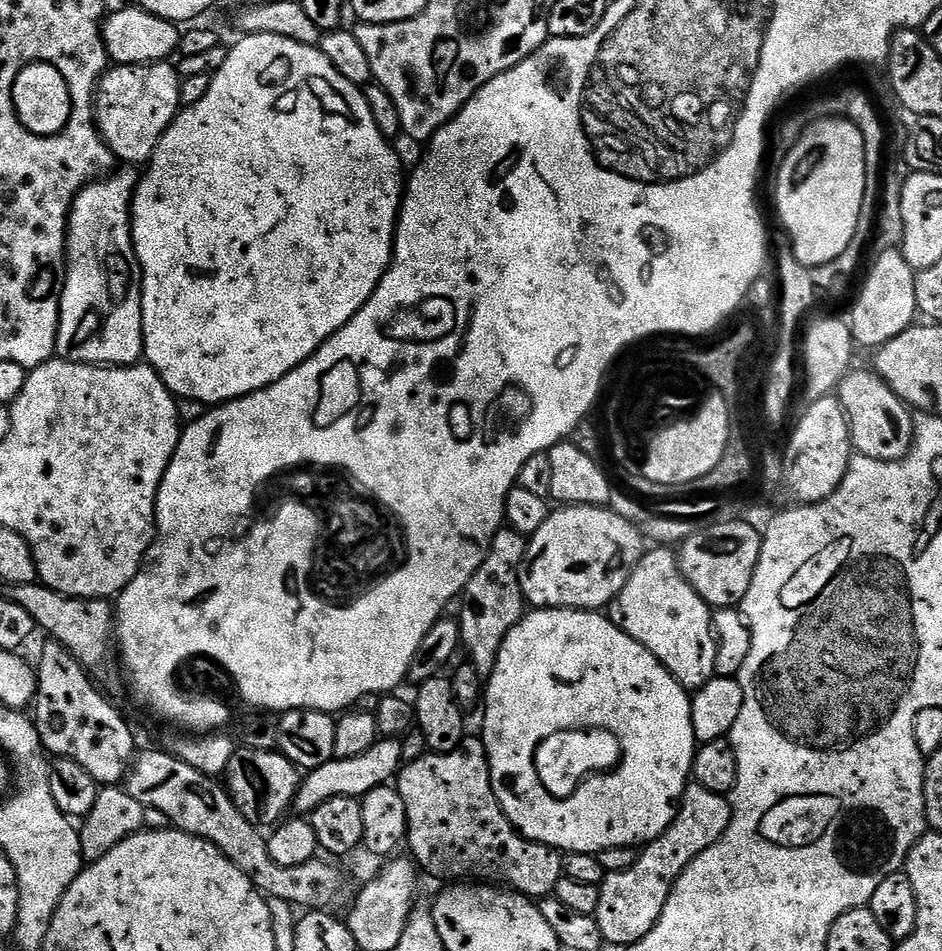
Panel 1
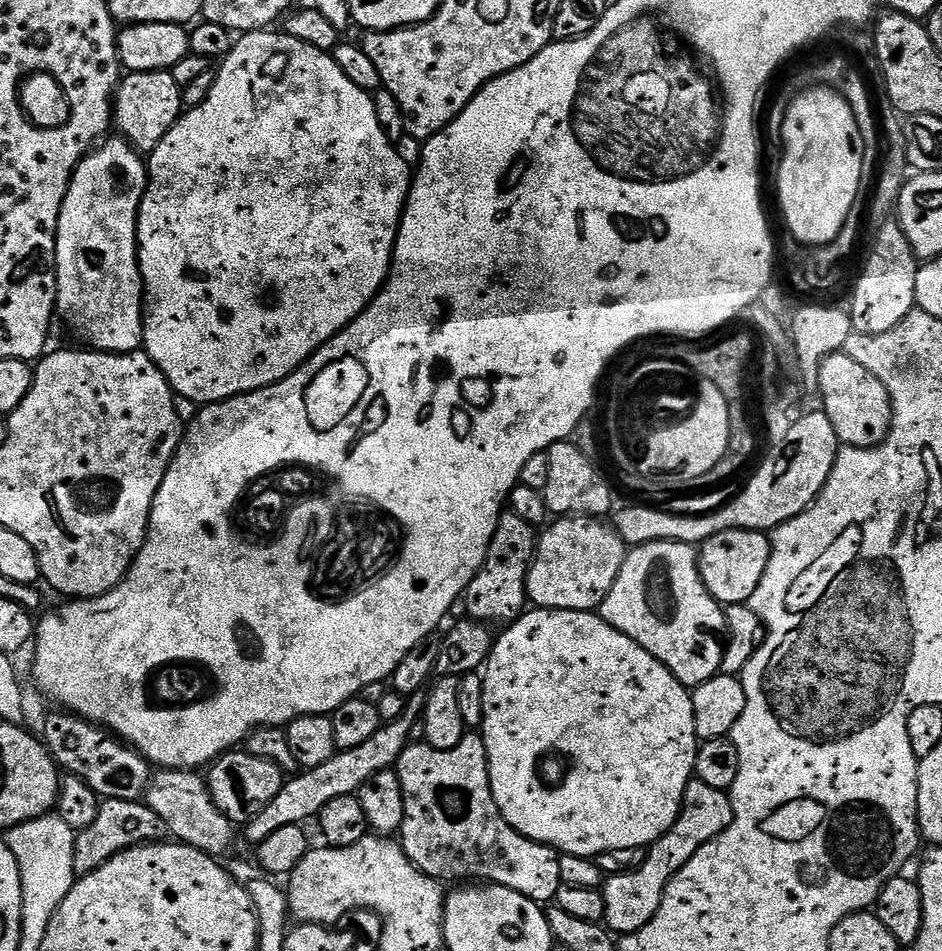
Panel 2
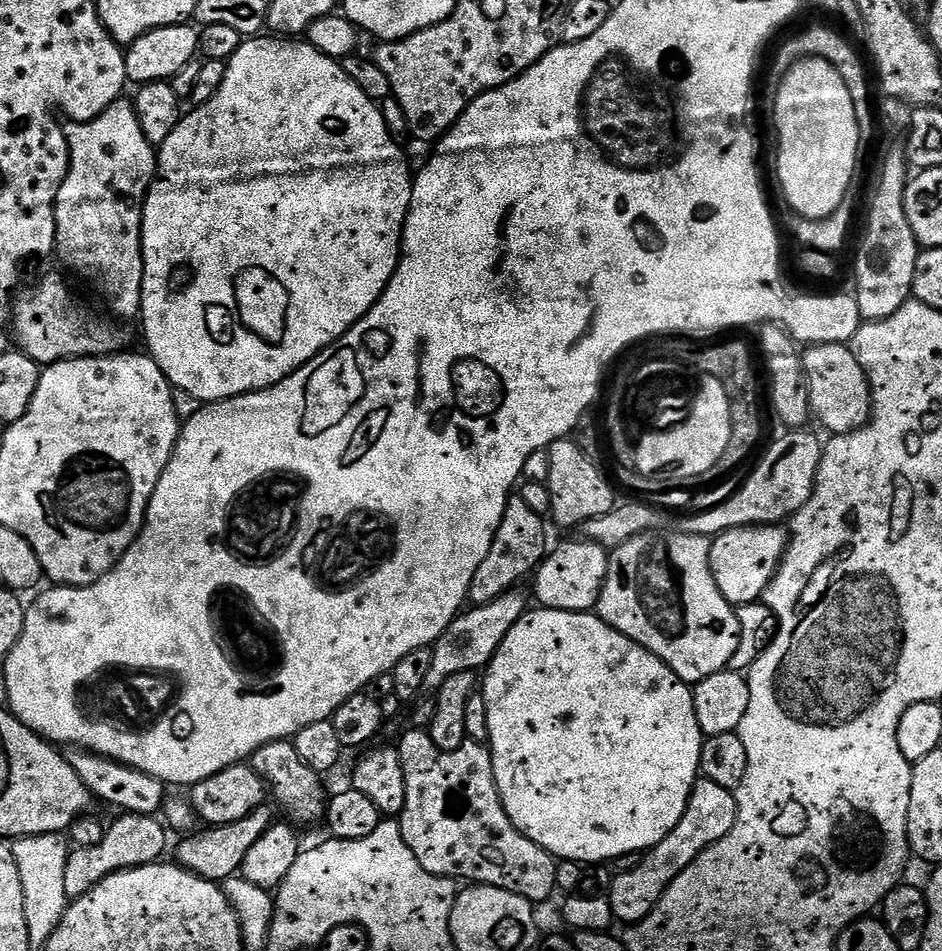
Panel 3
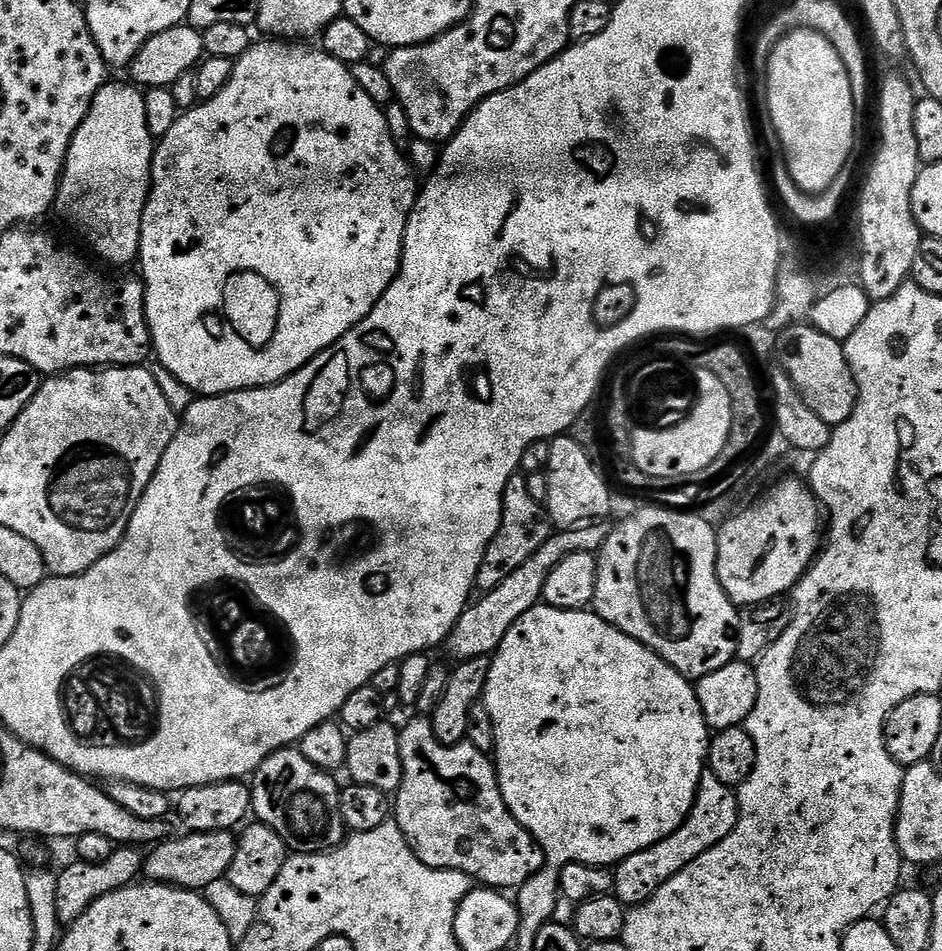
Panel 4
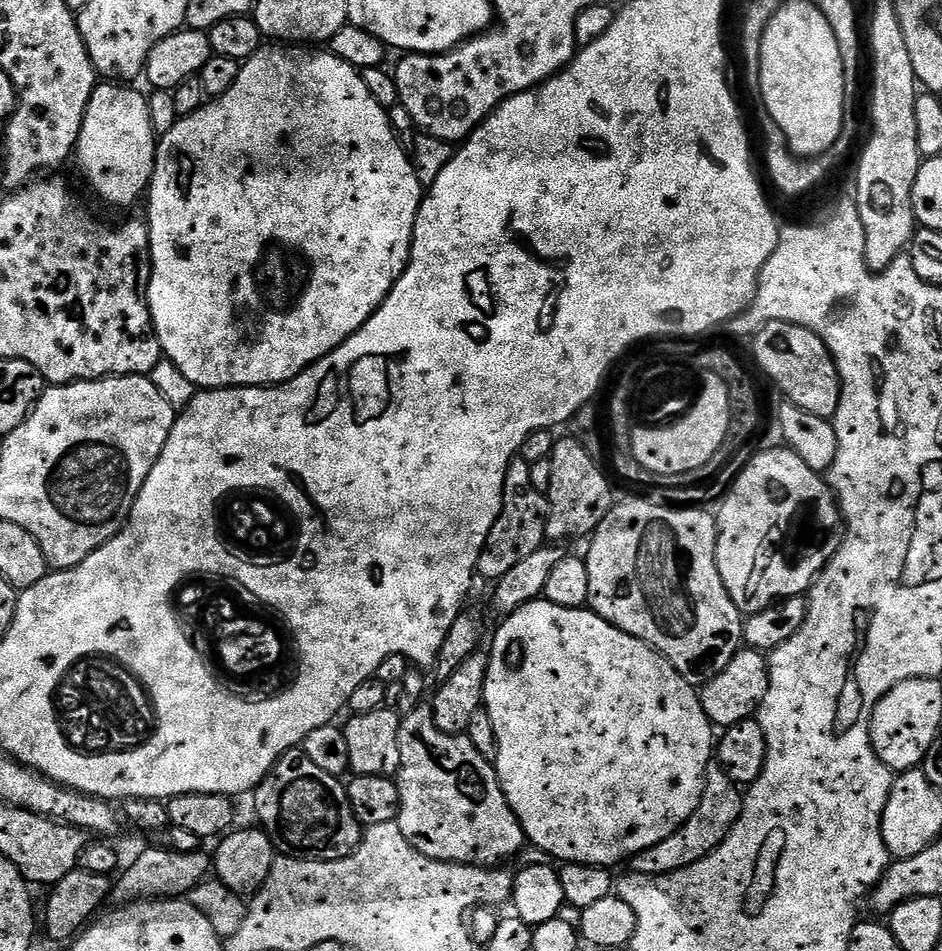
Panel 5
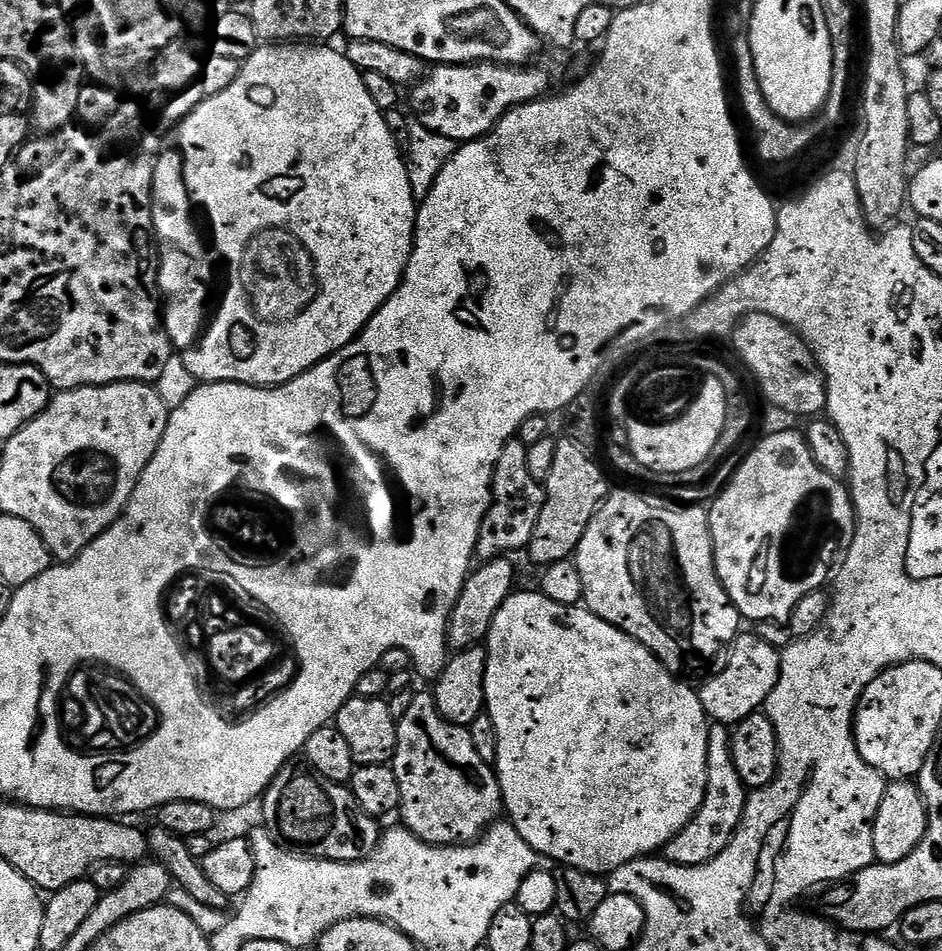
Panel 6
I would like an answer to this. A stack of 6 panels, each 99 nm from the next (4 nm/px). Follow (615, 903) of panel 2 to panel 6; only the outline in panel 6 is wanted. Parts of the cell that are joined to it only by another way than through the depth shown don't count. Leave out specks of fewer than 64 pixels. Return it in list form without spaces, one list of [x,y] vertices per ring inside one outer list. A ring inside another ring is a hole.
[[[713,723],[708,729],[708,745],[706,746],[706,794],[698,814],[679,832],[674,839],[662,849],[663,859],[674,862],[678,866],[702,866],[710,863],[736,837],[740,823],[746,810],[746,802],[750,795],[738,774],[738,766],[734,766],[732,753],[732,732],[729,725]]]

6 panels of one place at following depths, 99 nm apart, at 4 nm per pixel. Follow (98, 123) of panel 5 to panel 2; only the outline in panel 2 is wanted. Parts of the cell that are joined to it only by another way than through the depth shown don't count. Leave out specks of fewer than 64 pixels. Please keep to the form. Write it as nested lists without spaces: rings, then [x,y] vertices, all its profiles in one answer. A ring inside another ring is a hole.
[[[108,138],[81,161],[76,173],[72,176],[70,186],[66,190],[66,198],[62,202],[62,210],[58,218],[56,231],[56,312],[68,323],[68,328],[81,340],[81,345],[98,352],[114,352],[123,354],[135,352],[144,342],[144,279],[140,277],[140,257],[136,242],[136,219],[140,217],[140,199],[148,188],[148,165],[145,157],[137,152],[123,138]]]

